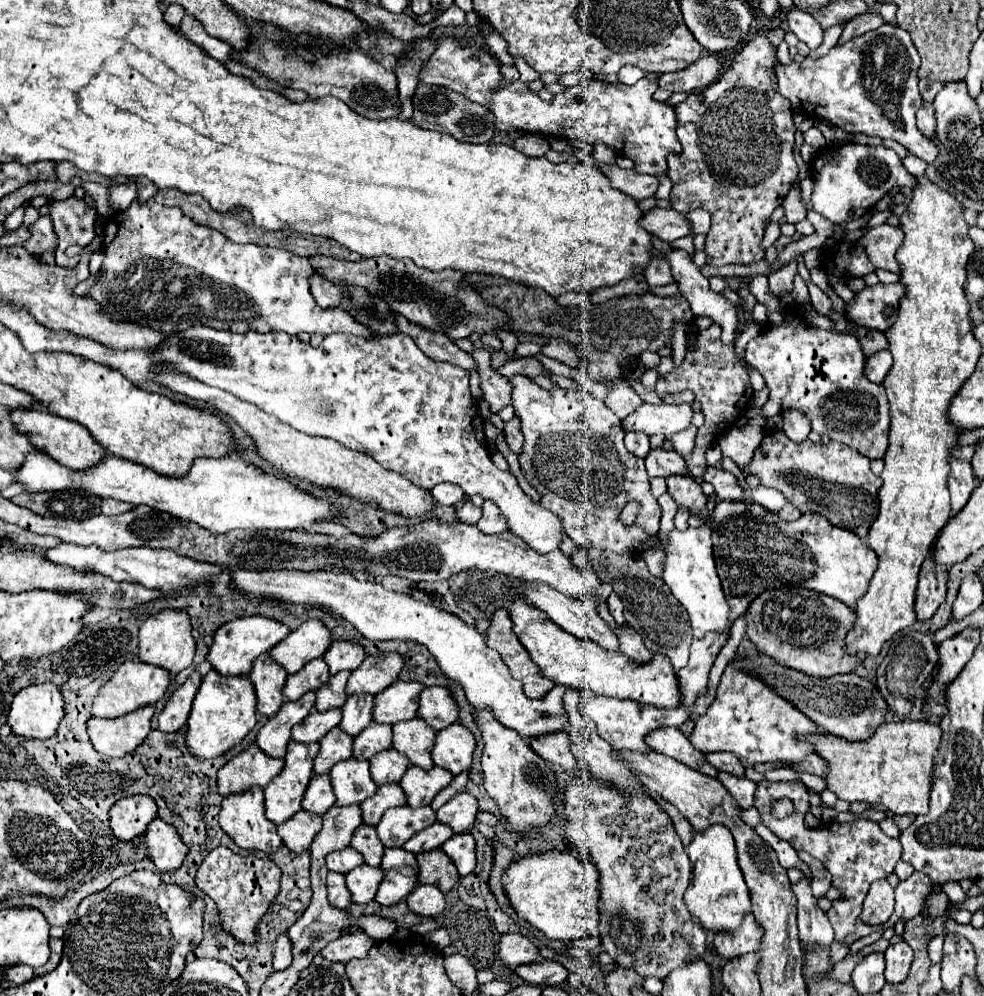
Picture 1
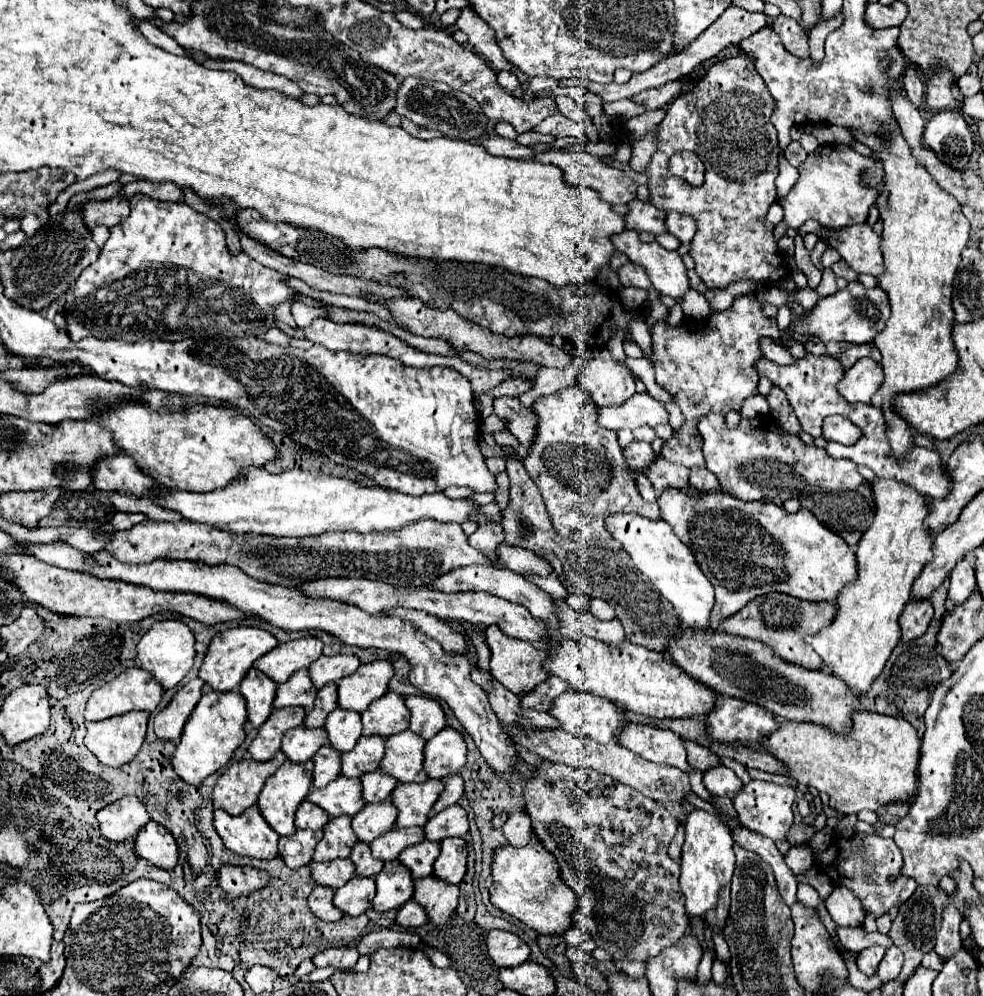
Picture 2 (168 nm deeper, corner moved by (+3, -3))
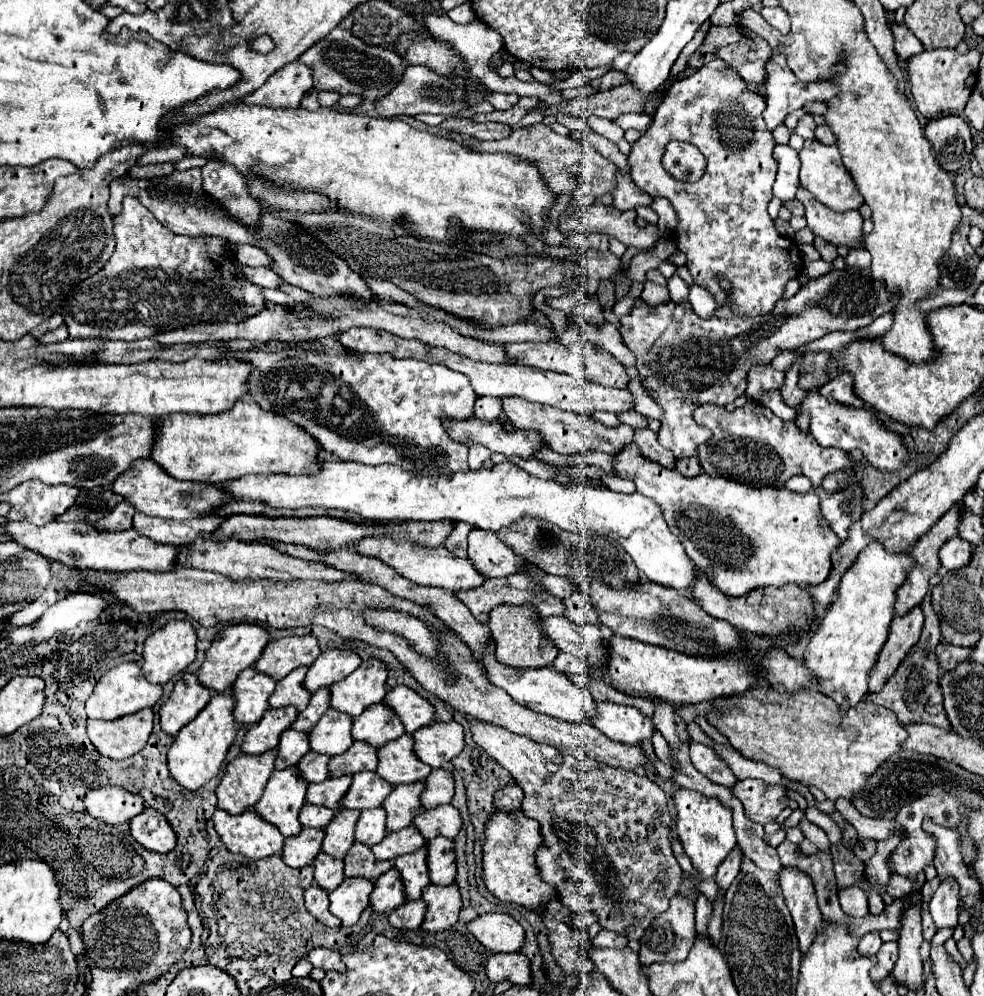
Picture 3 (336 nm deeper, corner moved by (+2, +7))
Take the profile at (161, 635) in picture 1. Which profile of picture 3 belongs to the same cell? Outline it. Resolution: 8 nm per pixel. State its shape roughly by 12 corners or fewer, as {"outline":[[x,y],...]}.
{"outline":[[172,620],[144,642],[142,674],[166,684],[196,658],[196,628]]}

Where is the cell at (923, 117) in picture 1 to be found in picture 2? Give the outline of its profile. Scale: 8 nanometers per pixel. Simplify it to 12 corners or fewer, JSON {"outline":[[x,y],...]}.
{"outline":[[913,62],[905,68],[903,90],[907,98],[923,108],[925,86]]}

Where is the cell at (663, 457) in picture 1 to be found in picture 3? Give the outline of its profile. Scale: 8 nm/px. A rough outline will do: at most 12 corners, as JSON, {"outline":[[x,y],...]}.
{"outline":[[502,398],[518,430],[560,454],[620,452],[634,428],[548,404]]}

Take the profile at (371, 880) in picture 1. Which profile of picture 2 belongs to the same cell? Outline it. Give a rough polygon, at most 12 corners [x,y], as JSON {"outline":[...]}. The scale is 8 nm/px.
{"outline":[[355,876],[335,890],[333,904],[347,916],[371,908],[375,882]]}

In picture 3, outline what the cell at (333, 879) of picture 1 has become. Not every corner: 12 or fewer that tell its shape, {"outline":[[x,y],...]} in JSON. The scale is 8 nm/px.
{"outline":[[312,884],[304,892],[306,908],[326,926],[342,924],[330,914],[328,892]]}

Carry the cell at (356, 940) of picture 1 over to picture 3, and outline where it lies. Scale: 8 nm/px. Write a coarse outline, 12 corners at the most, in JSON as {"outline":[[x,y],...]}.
{"outline":[[314,948],[308,960],[316,968],[344,970],[342,954],[334,948]]}

